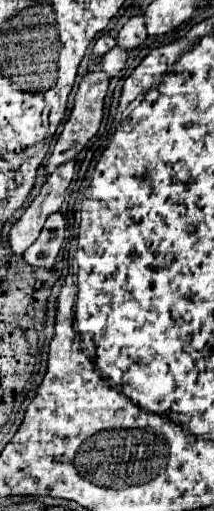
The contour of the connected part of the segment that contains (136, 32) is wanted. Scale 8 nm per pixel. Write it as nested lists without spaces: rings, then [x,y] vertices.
[[[133,16],[133,18],[129,18],[129,22],[119,30],[119,34],[117,34],[117,44],[119,44],[123,50],[133,50],[133,48],[139,46],[145,38],[147,38],[147,32],[145,32],[145,20],[143,20],[143,16]]]

